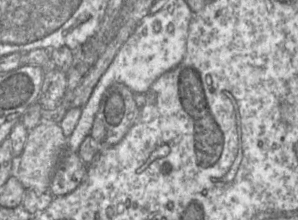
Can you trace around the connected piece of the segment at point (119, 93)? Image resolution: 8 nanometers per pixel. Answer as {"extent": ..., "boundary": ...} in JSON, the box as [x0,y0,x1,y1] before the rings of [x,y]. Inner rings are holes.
{"extent":[89,82,141,152],"boundary":[[[114,82],[105,90],[89,135],[97,144],[98,152],[102,152],[119,143],[137,121],[141,108],[134,99],[134,92],[124,83]]]}

